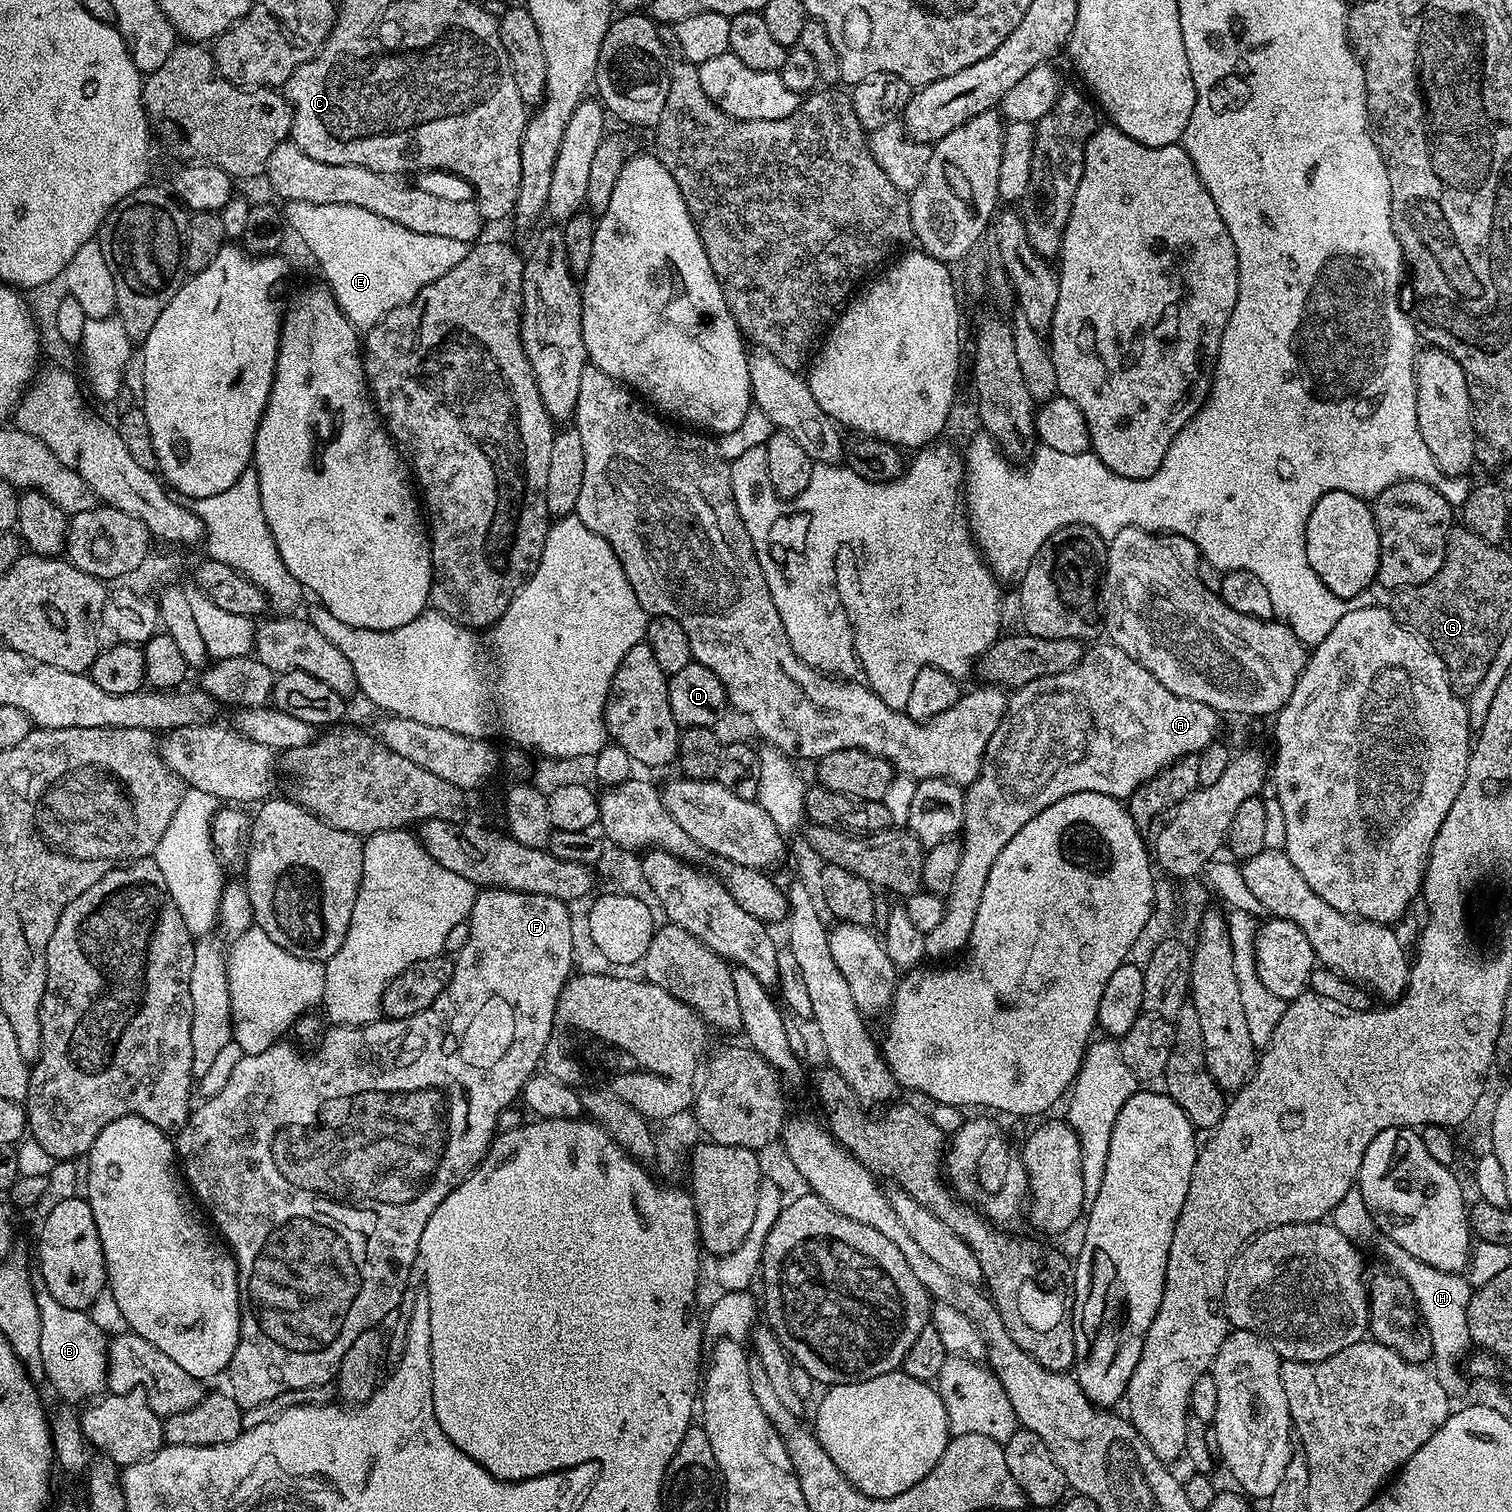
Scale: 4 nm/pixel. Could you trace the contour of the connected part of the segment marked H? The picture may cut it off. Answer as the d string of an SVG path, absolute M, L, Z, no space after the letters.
M1379 1237L1376 1246L1379 1254L1386 1260L1385 1264L1396 1275L1403 1278L1414 1292L1415 1300L1418 1302L1419 1312L1430 1330L1432 1346L1432 1370L1439 1380L1439 1385L1449 1394L1456 1398L1464 1390L1465 1375L1458 1370L1458 1360L1465 1354L1467 1348L1471 1347L1469 1338L1468 1308L1469 1299L1473 1294L1470 1282L1459 1273L1444 1272L1436 1267L1426 1265L1421 1259L1414 1258L1388 1237Z

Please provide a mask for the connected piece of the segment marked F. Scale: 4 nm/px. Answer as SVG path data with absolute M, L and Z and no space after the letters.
M484 888L477 891L467 923L466 944L455 953L450 982L429 1008L401 1020L381 1018L366 1026L338 1024L329 1027L329 1032L319 1037L316 1052L309 1056L303 1056L298 1049L285 1042L272 1044L262 1050L262 1054L244 1055L238 1066L234 1066L226 1086L222 1086L218 1094L201 1099L193 1107L186 1126L175 1133L174 1143L182 1175L207 1219L236 1257L240 1287L240 1337L234 1358L230 1358L228 1363L226 1377L230 1395L240 1403L241 1409L270 1402L286 1391L317 1390L323 1384L331 1385L340 1371L340 1356L346 1354L348 1347L354 1343L356 1333L380 1326L388 1315L392 1316L401 1307L403 1292L414 1276L412 1267L415 1269L418 1264L422 1230L426 1230L430 1214L438 1210L442 1198L446 1198L450 1190L483 1165L484 1156L498 1132L496 1123L500 1112L517 1103L524 1084L541 1067L558 998L568 977L574 972L567 903L549 896L511 892L505 888Z

